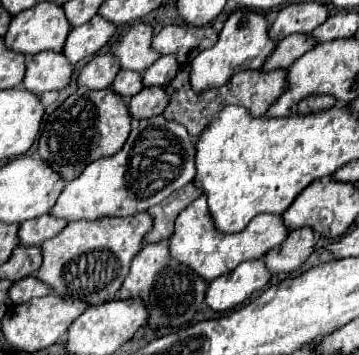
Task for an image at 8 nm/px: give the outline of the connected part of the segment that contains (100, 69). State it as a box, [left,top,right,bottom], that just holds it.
[77,53,119,91]

